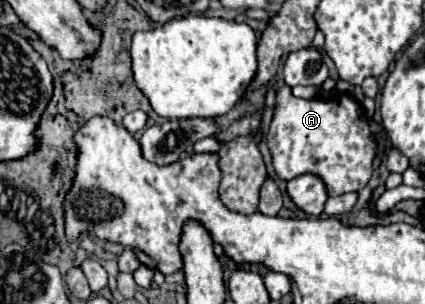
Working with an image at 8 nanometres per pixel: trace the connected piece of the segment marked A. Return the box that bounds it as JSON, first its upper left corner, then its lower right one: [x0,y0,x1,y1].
[267,86,375,196]

